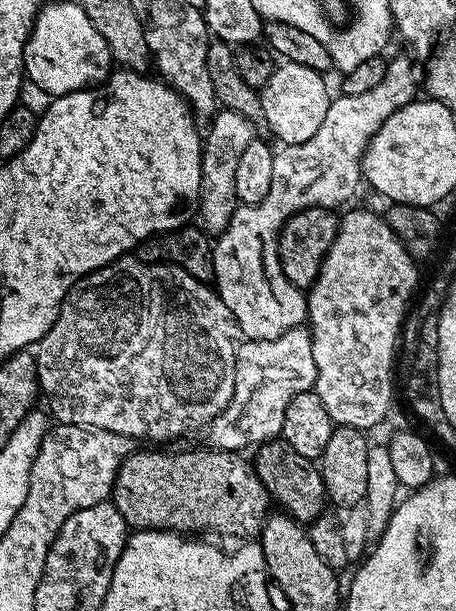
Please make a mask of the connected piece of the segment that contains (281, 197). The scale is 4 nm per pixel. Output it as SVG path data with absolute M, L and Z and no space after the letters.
M404 56L391 57L388 60L388 69L386 74L382 78L382 82L378 82L378 86L374 86L374 90L366 90L366 94L350 94L345 96L343 94L337 95L335 99L331 101L329 109L326 113L326 118L322 121L322 126L319 126L318 130L306 142L302 142L301 145L284 146L276 152L274 158L274 179L270 181L270 191L266 193L266 198L262 198L262 202L257 204L240 204L236 209L234 218L230 218L230 226L226 226L226 230L219 233L215 237L214 247L212 250L212 261L214 262L214 287L219 292L222 302L226 302L226 306L230 310L230 314L234 314L236 319L236 325L240 328L241 333L247 339L250 340L269 340L270 338L278 338L282 334L286 334L286 330L291 328L301 327L305 323L308 315L308 301L305 293L293 286L290 282L290 278L286 278L286 274L282 274L282 262L280 261L280 255L278 254L278 246L280 245L280 230L284 227L284 223L288 221L292 215L296 212L301 212L304 208L330 208L335 209L336 204L344 204L352 195L356 192L356 187L362 184L362 161L364 158L364 151L372 136L378 129L386 122L386 118L390 118L390 114L394 114L402 106L411 104L413 100L417 99L418 92L416 92L416 84L418 88L418 68L411 64Z

